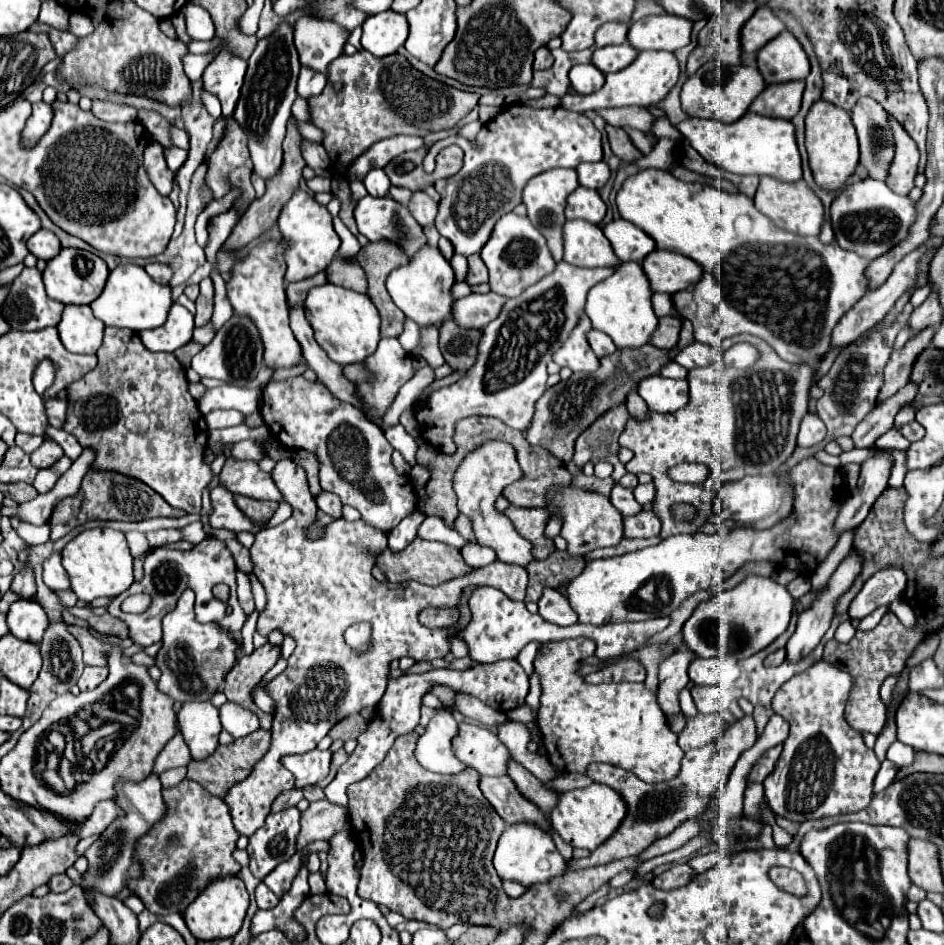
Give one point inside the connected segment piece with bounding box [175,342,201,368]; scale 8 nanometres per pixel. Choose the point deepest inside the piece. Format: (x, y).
(184, 354)

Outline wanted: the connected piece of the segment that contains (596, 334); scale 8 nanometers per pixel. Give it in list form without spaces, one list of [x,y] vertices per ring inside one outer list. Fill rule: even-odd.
[[[591,330],[591,332],[587,334],[587,340],[589,340],[589,346],[593,348],[593,352],[595,352],[597,358],[603,358],[603,356],[613,354],[613,352],[617,350],[615,344],[613,344],[613,340],[611,340],[607,334],[599,332],[599,330]]]

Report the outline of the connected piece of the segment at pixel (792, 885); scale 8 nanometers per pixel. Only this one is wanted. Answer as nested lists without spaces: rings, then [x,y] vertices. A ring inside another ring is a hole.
[[[773,868],[771,878],[779,888],[783,888],[783,890],[787,890],[791,894],[797,894],[797,896],[807,894],[805,878],[801,874],[797,874],[795,870],[791,870],[791,868]]]

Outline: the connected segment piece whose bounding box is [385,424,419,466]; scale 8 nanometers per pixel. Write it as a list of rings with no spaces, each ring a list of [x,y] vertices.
[[[399,424],[399,426],[393,426],[393,428],[387,428],[387,430],[385,430],[385,438],[389,440],[389,444],[391,444],[397,452],[401,452],[401,456],[403,456],[411,466],[417,464],[415,454],[417,454],[419,444],[417,444],[417,440],[415,440],[413,436],[409,436],[409,434],[405,432],[405,428],[403,428],[401,424]]]

